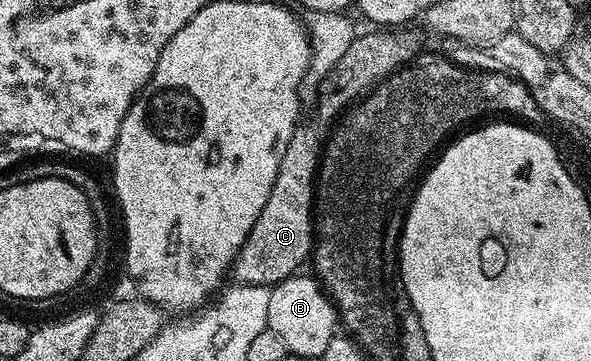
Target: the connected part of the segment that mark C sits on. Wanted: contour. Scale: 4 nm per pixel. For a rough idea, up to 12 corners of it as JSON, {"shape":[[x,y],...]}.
{"shape":[[370,28],[348,44],[299,121],[272,192],[232,263],[274,287],[307,265],[316,175],[336,119],[419,53]]}

